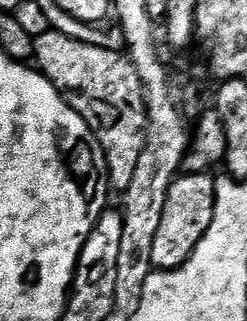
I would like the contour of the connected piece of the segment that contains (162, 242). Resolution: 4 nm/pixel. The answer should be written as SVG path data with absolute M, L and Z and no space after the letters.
M179 174L174 184L168 189L168 201L164 201L164 218L160 221L160 230L152 244L152 261L159 271L174 271L200 245L200 237L208 233L208 225L212 225L216 197L214 196L213 174L184 175Z

